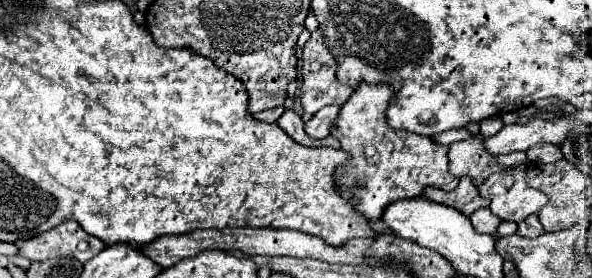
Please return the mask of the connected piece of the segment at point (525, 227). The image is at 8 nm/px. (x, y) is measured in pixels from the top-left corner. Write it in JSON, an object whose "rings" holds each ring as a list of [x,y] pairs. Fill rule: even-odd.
{"rings":[[[532,214],[528,218],[524,218],[520,224],[518,224],[518,234],[520,236],[526,236],[526,238],[536,238],[540,234],[544,234],[540,222],[538,222],[538,216]]]}

